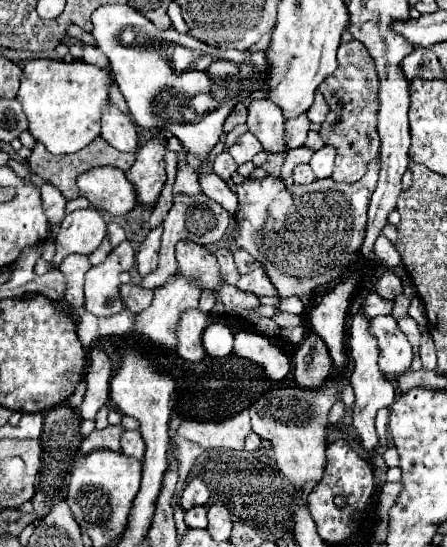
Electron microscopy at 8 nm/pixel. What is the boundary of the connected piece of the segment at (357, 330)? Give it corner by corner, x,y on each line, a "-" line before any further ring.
358,310
356,316
352,318
350,324
350,356
354,360
354,372
350,376
350,384
354,388
356,394
356,404
354,404
354,428
356,434
362,440
364,450
372,452
378,446
378,436
376,436
376,428
374,428
374,418
376,412
384,406
390,406
394,402
394,386
390,380
386,380
386,376
380,372
378,368
378,342
374,340
374,336
370,334
370,320
364,314
364,310

